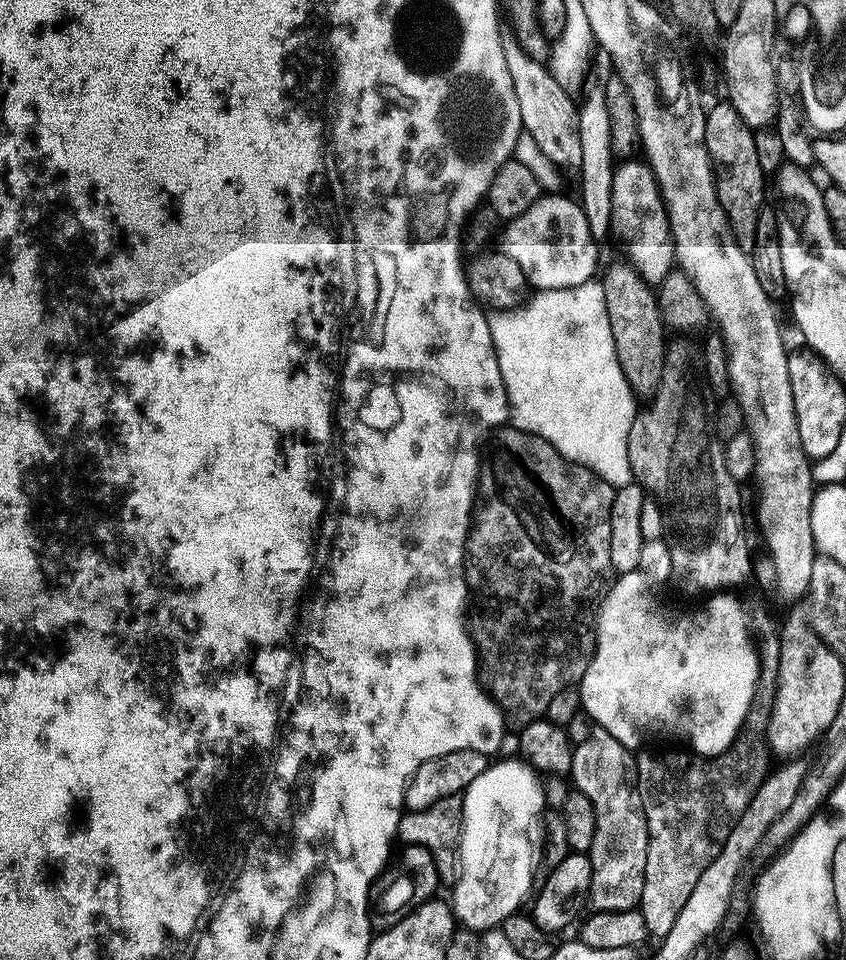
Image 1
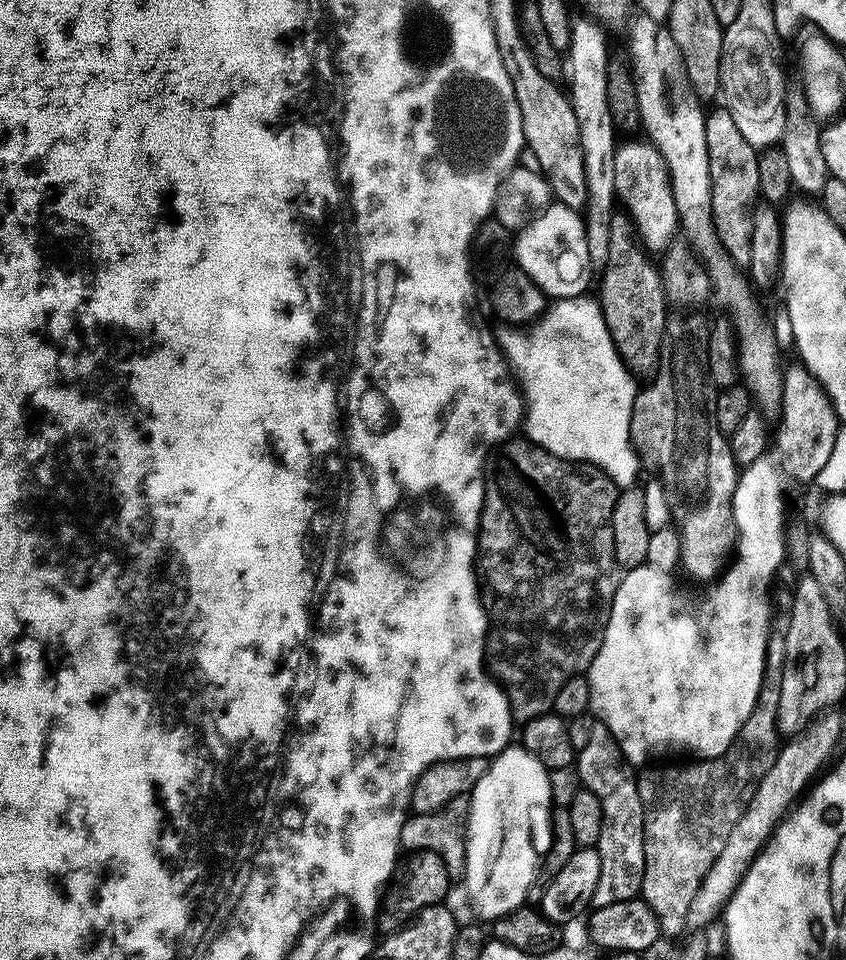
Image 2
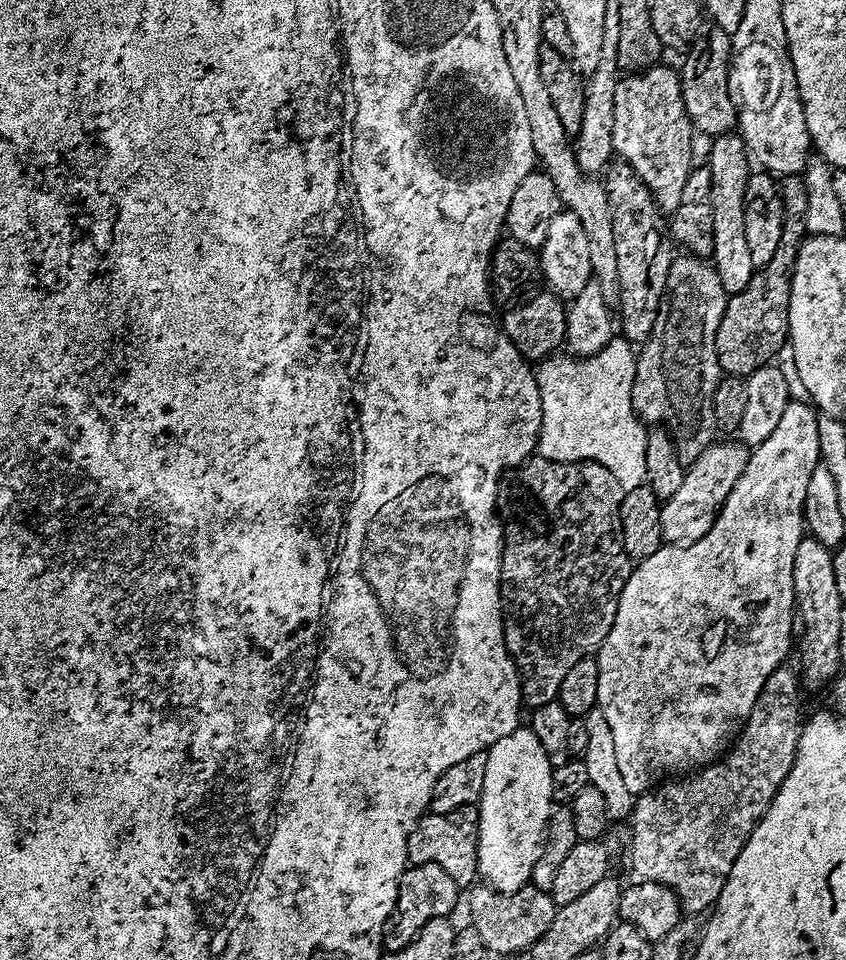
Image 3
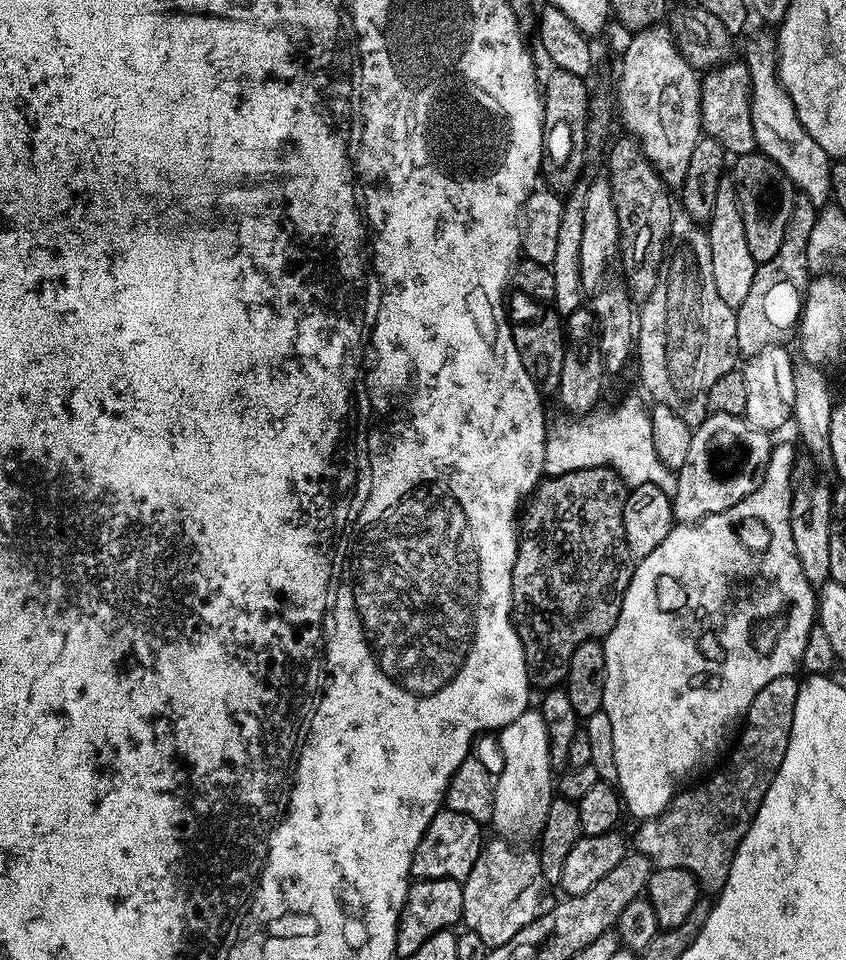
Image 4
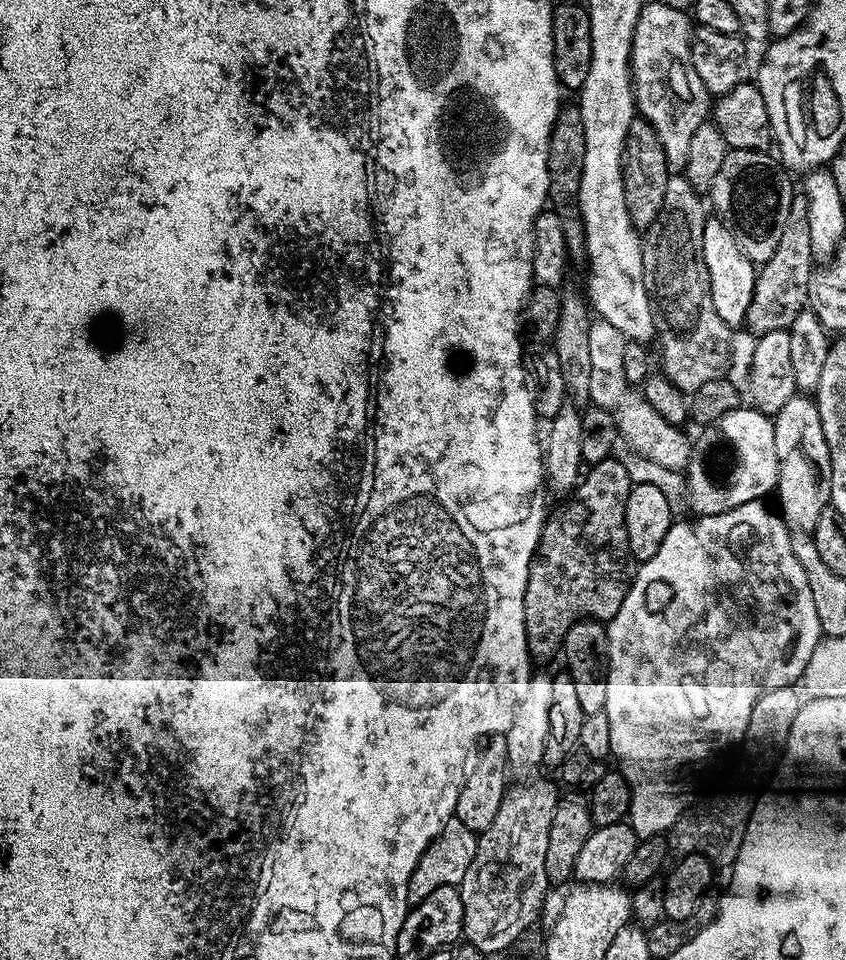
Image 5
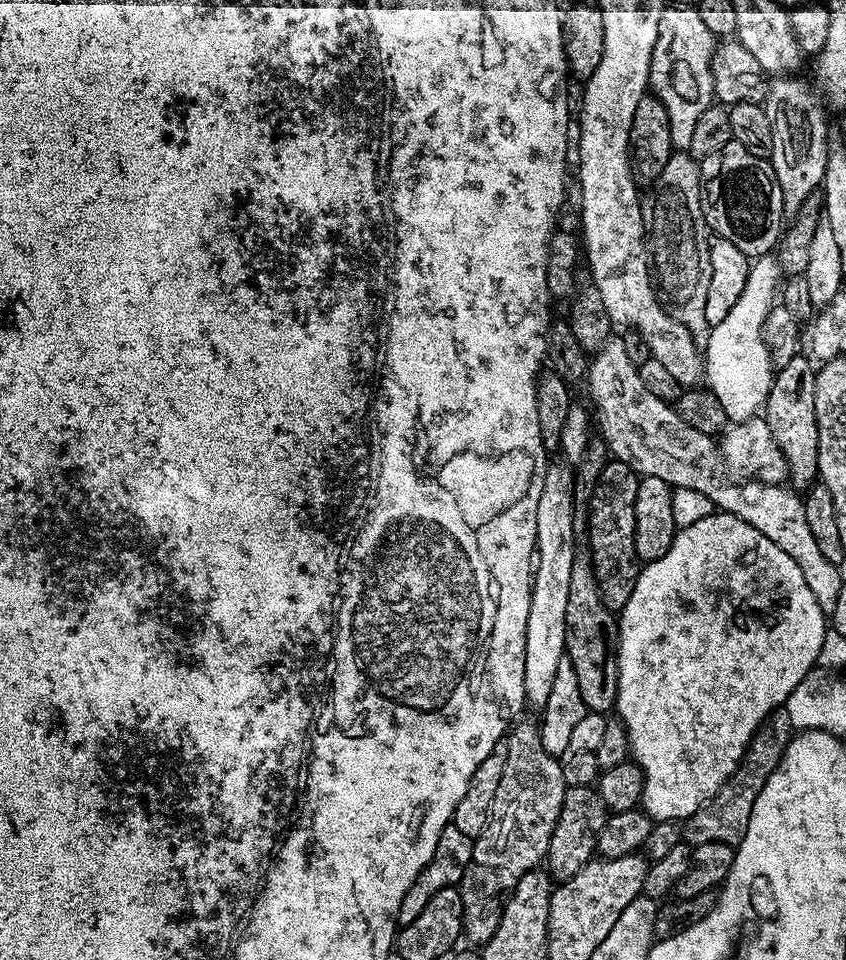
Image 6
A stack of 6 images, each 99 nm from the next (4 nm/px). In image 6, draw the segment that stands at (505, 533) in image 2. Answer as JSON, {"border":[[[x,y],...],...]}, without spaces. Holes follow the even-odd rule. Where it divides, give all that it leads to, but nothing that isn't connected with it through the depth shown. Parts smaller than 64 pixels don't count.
{"border":[[[609,459],[596,492],[591,499],[591,532],[589,534],[592,566],[600,584],[600,596],[612,613],[619,613],[633,594],[639,576],[640,561],[634,550],[634,502],[640,480],[628,465]]]}

